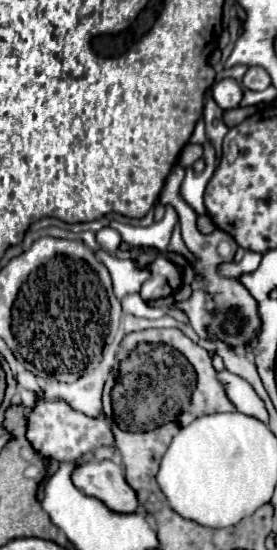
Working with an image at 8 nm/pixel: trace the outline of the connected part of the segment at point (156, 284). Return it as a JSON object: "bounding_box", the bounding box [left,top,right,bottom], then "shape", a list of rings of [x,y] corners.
{"bounding_box":[140,254,182,302],"shape":[[[159,254],[158,258],[150,266],[152,278],[142,284],[140,296],[146,302],[166,298],[170,294],[176,294],[182,286],[182,268],[170,262],[166,256]]]}

